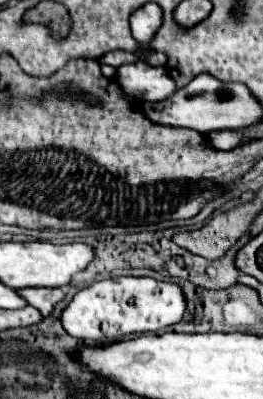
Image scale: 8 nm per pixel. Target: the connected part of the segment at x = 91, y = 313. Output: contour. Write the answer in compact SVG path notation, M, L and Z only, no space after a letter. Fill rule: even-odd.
M116 277L96 281L76 293L72 303L62 311L64 329L84 341L114 343L130 333L160 331L182 321L186 313L186 297L178 283L156 281L152 277Z

